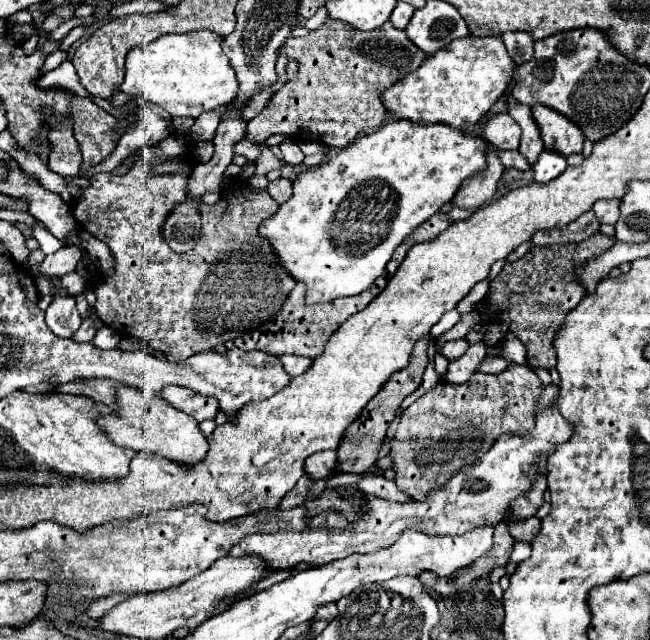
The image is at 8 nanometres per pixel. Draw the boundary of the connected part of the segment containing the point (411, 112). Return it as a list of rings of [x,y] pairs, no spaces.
[[[465,37],[429,55],[421,67],[383,93],[383,103],[397,119],[415,123],[447,123],[469,131],[507,91],[515,63],[507,55],[501,37]]]

